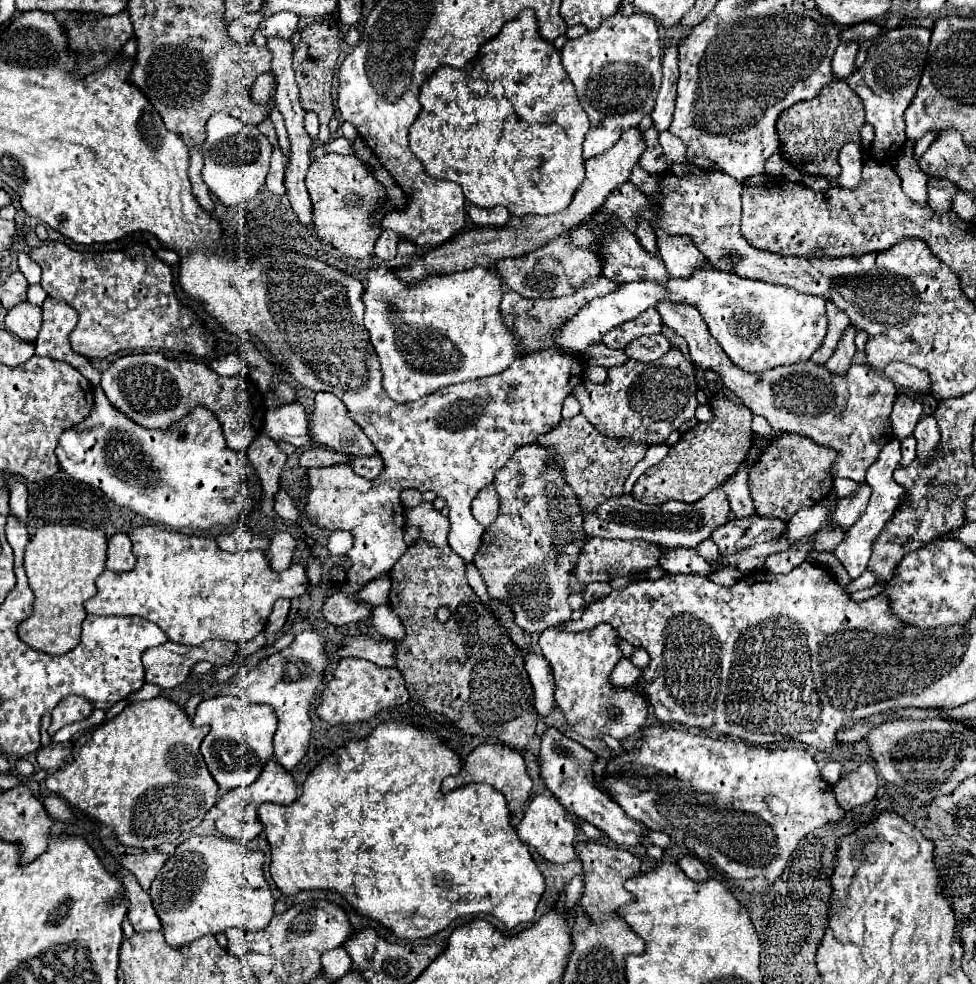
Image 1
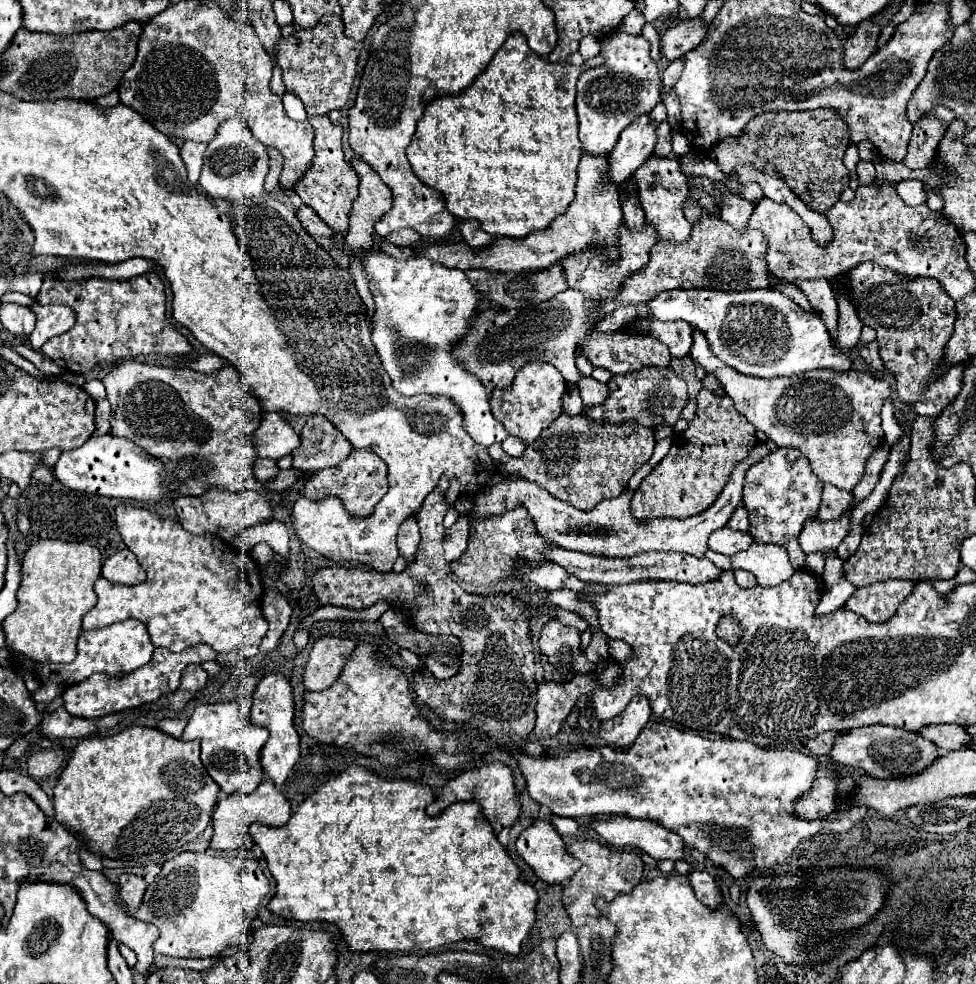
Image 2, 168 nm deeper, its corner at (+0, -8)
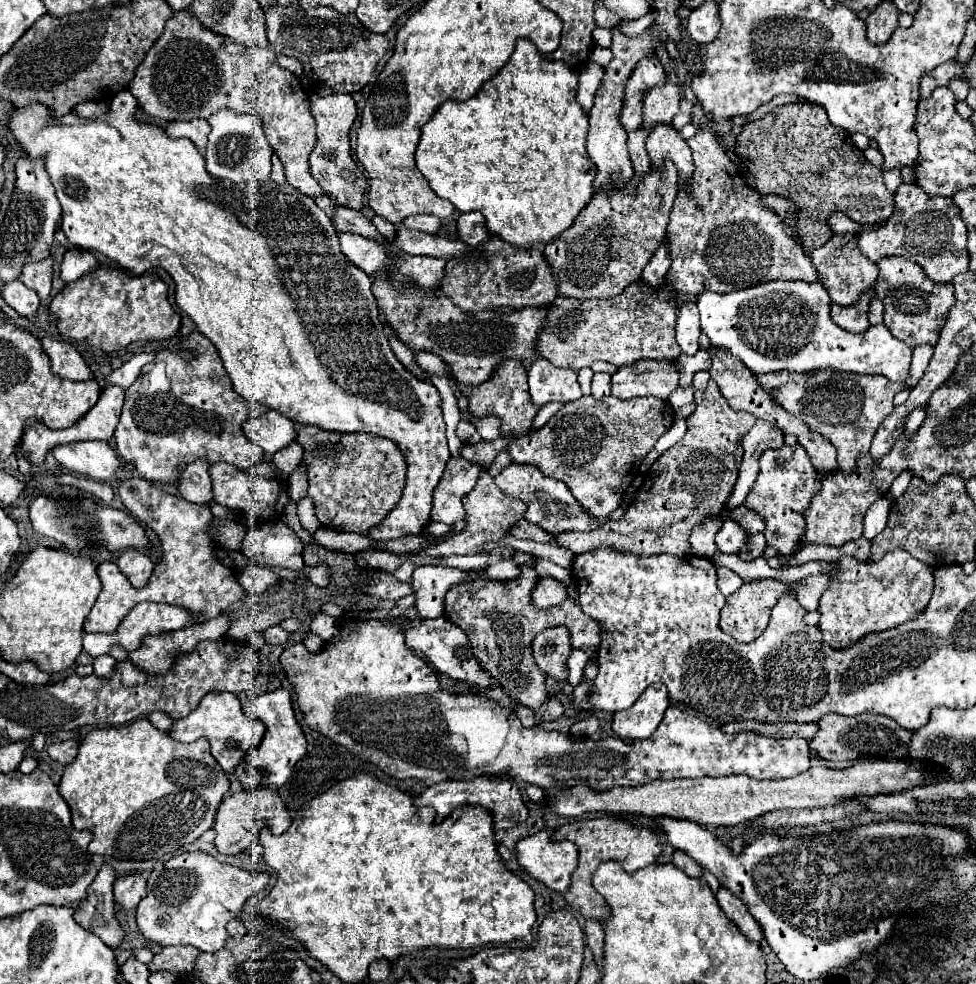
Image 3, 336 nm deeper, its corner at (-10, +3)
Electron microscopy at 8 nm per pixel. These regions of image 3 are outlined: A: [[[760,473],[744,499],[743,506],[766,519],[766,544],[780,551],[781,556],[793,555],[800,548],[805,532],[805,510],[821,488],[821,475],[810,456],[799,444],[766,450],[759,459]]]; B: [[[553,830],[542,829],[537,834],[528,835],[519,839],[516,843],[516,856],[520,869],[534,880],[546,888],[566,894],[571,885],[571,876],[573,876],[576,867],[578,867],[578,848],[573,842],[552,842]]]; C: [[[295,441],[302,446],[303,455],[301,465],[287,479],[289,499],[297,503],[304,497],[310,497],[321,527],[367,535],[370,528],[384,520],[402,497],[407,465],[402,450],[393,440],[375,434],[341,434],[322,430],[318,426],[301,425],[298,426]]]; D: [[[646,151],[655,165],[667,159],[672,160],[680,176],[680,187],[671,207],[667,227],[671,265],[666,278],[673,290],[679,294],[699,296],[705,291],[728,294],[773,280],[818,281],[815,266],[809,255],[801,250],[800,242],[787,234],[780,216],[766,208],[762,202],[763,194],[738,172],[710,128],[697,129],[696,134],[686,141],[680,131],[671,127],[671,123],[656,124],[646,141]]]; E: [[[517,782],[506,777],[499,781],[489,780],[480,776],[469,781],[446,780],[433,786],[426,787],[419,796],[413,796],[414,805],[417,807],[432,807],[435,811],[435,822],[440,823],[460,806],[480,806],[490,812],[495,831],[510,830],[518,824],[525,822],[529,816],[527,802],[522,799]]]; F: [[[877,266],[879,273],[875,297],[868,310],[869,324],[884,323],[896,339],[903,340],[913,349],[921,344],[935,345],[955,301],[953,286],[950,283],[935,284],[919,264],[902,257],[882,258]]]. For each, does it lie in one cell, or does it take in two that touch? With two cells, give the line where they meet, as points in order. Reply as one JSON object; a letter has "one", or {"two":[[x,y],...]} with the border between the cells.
{"A":"one","B":"one","C":{"two":[[301,465],[305,468],[306,472],[307,496]]},"D":{"two":[[687,141],[686,143],[692,158],[692,170],[687,178],[680,178]]},"E":"one","F":{"two":[[875,297],[883,304],[885,315],[882,318],[883,322]]}}

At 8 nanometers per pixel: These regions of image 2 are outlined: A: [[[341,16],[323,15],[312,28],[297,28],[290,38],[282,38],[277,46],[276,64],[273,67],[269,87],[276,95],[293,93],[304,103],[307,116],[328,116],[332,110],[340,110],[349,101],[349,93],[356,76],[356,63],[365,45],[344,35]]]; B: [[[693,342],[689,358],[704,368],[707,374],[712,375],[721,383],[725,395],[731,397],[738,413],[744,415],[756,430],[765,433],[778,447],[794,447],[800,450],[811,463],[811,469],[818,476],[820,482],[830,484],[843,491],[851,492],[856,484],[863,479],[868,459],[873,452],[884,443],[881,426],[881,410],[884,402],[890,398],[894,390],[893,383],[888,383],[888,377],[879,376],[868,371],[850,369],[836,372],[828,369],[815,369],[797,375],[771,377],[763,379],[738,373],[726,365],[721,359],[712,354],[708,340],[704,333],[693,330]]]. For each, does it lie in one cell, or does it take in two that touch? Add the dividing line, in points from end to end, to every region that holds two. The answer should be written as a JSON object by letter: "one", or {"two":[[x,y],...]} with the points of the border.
{"A":{"two":[[276,63],[280,68],[286,91]]},"B":"one"}

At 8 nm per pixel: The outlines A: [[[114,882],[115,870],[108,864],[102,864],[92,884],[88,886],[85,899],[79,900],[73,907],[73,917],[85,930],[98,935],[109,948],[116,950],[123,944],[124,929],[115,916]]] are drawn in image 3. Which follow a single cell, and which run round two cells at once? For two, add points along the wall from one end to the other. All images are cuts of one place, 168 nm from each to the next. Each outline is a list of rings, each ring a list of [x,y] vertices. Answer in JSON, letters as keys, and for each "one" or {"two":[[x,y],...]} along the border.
{"A":"one"}

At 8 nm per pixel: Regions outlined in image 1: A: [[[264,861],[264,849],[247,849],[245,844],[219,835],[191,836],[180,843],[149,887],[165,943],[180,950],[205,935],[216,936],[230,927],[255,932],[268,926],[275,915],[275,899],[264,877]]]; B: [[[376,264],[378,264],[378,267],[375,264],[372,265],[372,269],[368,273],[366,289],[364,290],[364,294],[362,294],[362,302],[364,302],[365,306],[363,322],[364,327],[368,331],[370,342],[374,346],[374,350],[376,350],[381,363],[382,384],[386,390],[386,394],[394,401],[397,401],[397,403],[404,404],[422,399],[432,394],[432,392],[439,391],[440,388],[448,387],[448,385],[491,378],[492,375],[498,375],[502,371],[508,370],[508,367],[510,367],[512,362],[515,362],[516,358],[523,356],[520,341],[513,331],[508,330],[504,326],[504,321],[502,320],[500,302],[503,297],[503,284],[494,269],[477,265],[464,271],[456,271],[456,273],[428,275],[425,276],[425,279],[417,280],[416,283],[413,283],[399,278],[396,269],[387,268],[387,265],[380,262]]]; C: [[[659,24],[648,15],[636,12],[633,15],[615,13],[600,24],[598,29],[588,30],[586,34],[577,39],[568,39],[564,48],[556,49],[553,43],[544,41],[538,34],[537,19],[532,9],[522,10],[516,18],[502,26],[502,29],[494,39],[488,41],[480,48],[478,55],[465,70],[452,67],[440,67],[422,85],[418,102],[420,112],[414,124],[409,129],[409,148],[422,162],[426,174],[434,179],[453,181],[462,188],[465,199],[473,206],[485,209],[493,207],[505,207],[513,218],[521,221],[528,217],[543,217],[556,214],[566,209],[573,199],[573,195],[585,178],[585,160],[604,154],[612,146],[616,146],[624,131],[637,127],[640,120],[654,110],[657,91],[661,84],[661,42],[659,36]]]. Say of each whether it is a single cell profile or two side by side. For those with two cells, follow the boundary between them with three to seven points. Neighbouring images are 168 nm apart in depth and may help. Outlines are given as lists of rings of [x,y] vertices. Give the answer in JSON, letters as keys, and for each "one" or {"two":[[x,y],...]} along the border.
{"A":"one","B":"one","C":{"two":[[561,50],[561,64],[589,122],[582,141],[585,159]]}}

